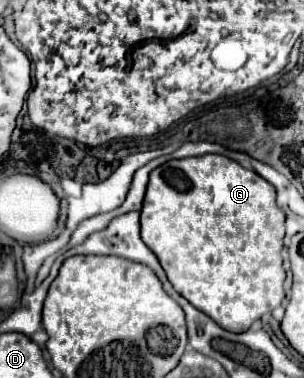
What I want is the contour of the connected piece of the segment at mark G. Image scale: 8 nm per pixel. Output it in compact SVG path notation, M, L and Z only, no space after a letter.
M204 154L170 160L152 170L140 214L140 234L144 244L158 254L174 290L226 330L248 330L254 320L272 312L286 296L282 266L284 212L276 204L276 190L262 176L226 156Z

